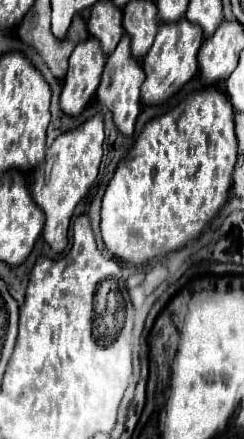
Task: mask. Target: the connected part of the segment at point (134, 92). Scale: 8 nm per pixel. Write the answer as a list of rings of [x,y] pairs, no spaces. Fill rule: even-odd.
[[[124,34],[116,50],[106,60],[106,74],[102,74],[102,86],[98,86],[96,96],[100,104],[104,104],[114,114],[114,122],[118,130],[126,136],[132,136],[134,132],[134,122],[140,112],[140,86],[144,80],[146,80],[146,74],[142,70],[142,64],[134,60],[134,56],[130,54],[130,36]]]

